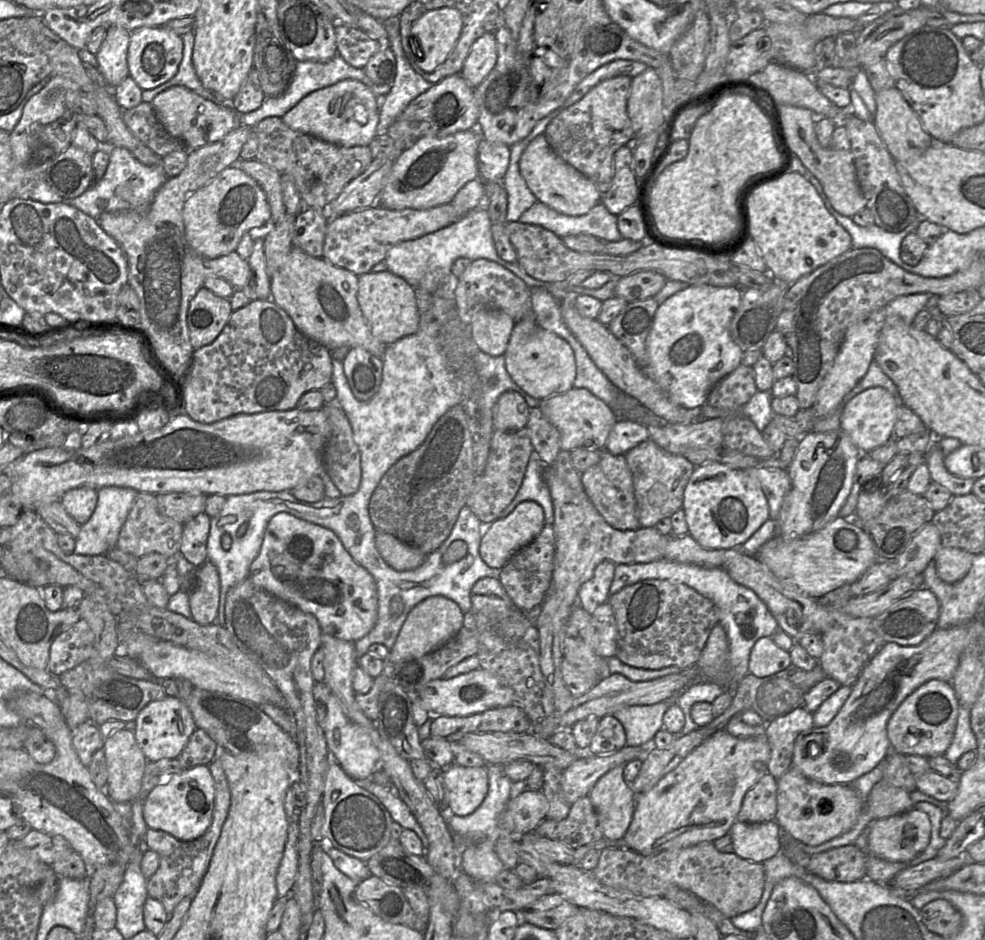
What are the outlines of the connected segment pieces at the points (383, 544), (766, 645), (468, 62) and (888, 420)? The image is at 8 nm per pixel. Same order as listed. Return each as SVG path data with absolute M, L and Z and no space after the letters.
M376 532L375 544L384 561L397 571L416 569L426 559L426 555L419 549L385 532Z
M762 637L751 649L748 670L757 677L766 677L786 669L790 664L790 652L776 645L771 637Z
M488 32L478 38L466 57L461 75L467 83L475 88L491 73L498 57L494 32Z
M884 387L868 388L841 406L840 428L850 437L862 454L884 445L894 437L899 403Z

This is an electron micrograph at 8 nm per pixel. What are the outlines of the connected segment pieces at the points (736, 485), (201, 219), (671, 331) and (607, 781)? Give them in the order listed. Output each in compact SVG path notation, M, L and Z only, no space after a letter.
M718 462L695 466L683 494L685 520L688 534L702 547L709 549L739 548L769 518L769 505L761 485L745 470L729 467Z
M232 165L187 197L182 217L188 246L212 259L235 251L245 233L266 229L270 225L271 210L259 184L237 165Z
M701 284L689 285L660 303L646 340L648 363L643 371L674 403L688 409L702 407L707 403L712 387L741 364L743 350L734 342L729 330L741 298L742 288L739 286Z
M618 765L600 777L587 795L596 812L603 836L612 840L619 840L624 836L631 822L637 797L623 779L624 765Z

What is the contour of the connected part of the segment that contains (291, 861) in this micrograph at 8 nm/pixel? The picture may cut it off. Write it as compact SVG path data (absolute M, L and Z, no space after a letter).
M298 821L290 822L288 827L288 836L283 851L283 857L276 874L277 898L291 895L291 889L295 881L298 867L298 834Z

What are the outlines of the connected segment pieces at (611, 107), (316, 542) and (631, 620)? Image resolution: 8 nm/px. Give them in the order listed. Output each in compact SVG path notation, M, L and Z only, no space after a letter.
M625 75L601 81L582 99L556 116L544 133L553 151L592 180L601 193L610 188L614 176L614 153L634 137L627 113L631 84L632 78Z
M278 513L269 521L258 556L247 577L275 597L315 616L322 632L355 642L374 627L378 615L373 576L347 552L330 529Z
M646 579L626 586L609 596L607 603L613 609L617 626L615 656L636 668L659 670L676 666L684 670L696 667L712 628L718 623L718 610L710 599L685 584L666 580Z

